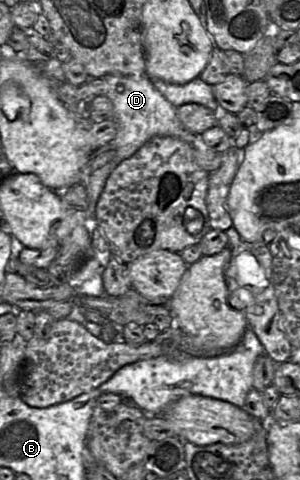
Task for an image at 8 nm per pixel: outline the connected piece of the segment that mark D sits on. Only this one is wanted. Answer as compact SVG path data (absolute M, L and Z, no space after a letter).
M107 74L102 76L106 83L106 96L113 104L113 119L118 124L118 131L114 138L114 158L94 171L86 180L85 187L88 197L87 216L94 216L97 201L104 189L107 178L113 169L123 160L133 156L145 143L155 136L172 136L188 142L193 148L199 145L201 135L187 131L180 123L177 108L172 105L153 85L147 74L142 76L122 76Z

